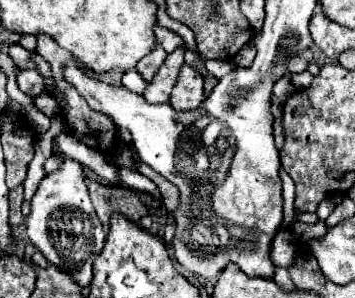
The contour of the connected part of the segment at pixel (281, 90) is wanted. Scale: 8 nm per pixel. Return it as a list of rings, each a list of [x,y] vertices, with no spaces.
[[[287,77],[277,79],[277,83],[275,83],[273,87],[275,87],[275,89],[273,89],[273,93],[275,93],[281,101],[287,101],[287,99],[289,99],[289,95],[293,95],[293,93],[295,93],[295,87],[289,83],[289,79],[287,79]]]

